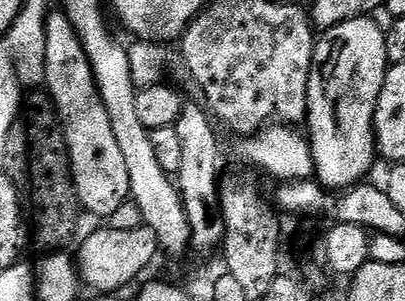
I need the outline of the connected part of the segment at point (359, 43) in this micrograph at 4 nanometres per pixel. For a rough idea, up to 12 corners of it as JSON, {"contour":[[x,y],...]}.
{"contour":[[374,17],[322,31],[309,76],[314,177],[358,186],[377,162],[389,69]]}

